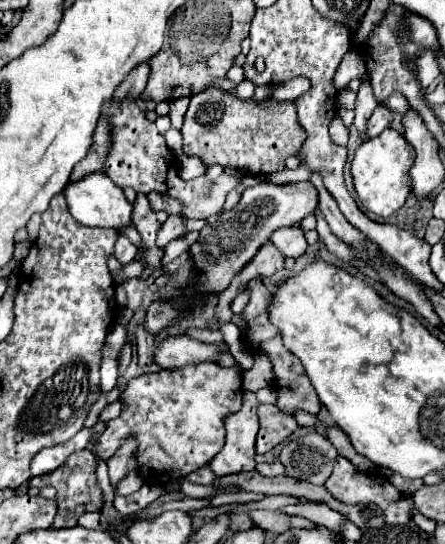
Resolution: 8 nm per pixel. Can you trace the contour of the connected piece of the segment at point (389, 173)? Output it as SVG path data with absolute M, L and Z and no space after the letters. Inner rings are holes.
M378 105L378 109L370 117L368 131L366 131L368 137L372 137L372 139L366 139L356 149L354 161L350 167L360 203L368 211L372 211L380 217L388 217L404 205L406 197L410 195L408 171L410 171L410 165L414 163L414 147L404 141L402 133L398 133L396 129L390 129L392 117L394 117L394 113L386 105ZM374 135L378 135L378 137L374 137Z

